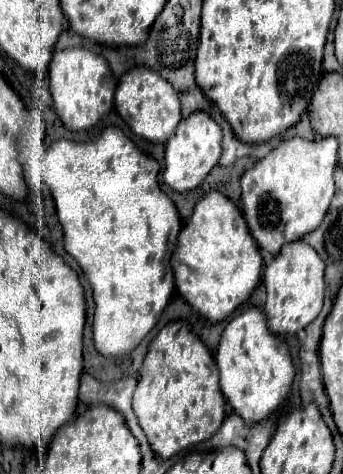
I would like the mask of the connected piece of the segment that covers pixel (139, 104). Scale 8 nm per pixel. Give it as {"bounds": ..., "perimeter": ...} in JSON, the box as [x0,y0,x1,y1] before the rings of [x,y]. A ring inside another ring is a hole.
{"bounds":[114,67,182,143],"perimeter":[[[134,67],[122,75],[114,93],[114,105],[120,117],[130,125],[130,129],[152,143],[166,143],[182,119],[180,101],[174,87],[168,85],[168,81],[160,77],[160,73],[148,67]]]}

